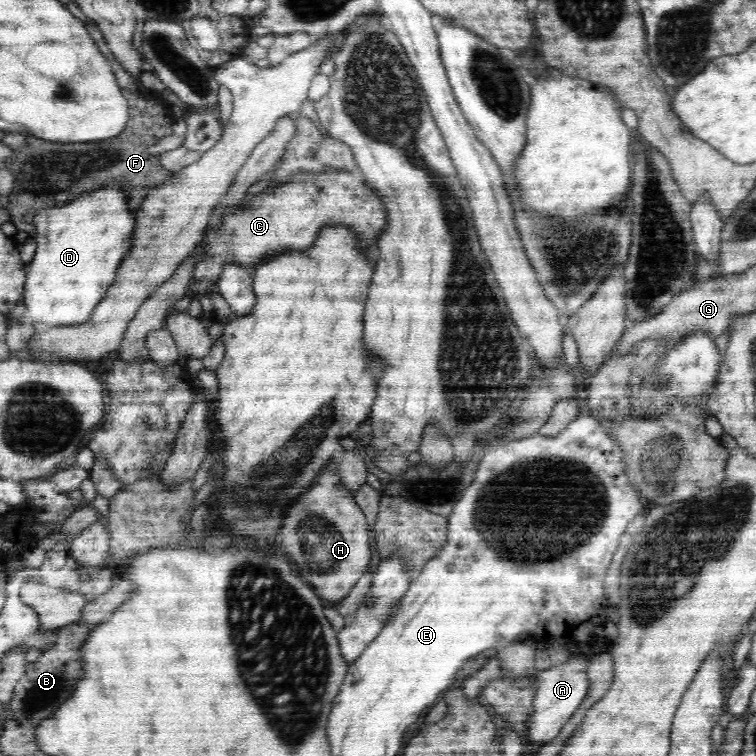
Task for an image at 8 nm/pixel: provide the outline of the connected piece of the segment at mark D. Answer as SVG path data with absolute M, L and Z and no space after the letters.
M104 186L76 198L62 208L39 210L33 218L35 226L31 234L36 242L33 259L26 266L26 278L22 295L26 310L20 320L28 324L48 325L52 327L77 325L89 320L94 307L106 296L106 291L114 282L118 264L130 250L130 240L134 232L136 212L130 209L126 191L121 186Z

